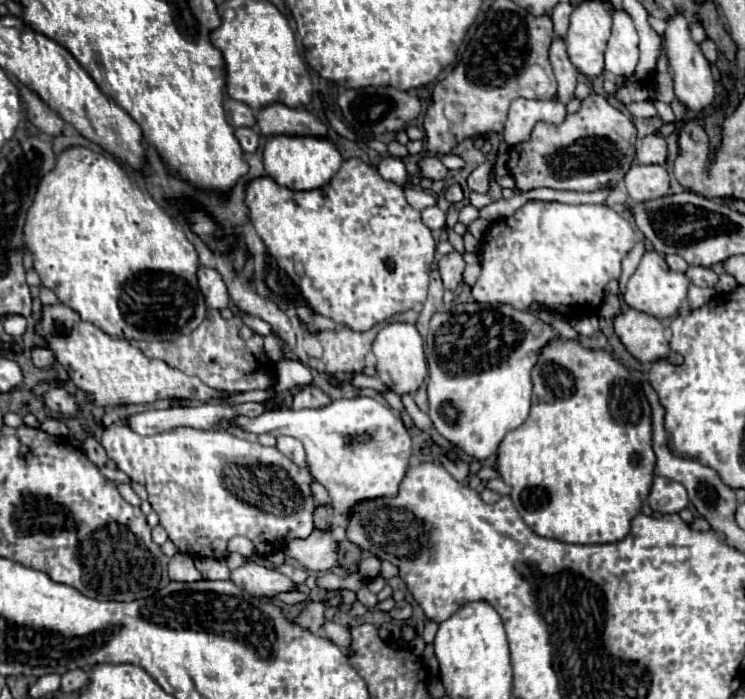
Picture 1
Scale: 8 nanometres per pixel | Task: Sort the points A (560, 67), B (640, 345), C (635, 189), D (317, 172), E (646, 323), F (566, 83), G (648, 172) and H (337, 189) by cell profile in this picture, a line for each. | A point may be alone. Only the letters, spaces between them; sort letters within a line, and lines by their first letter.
A F
B E
C G
D
H

